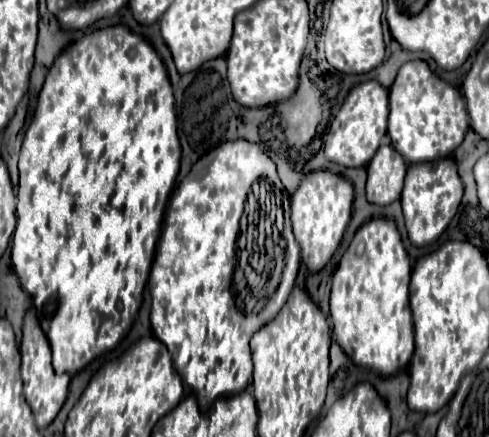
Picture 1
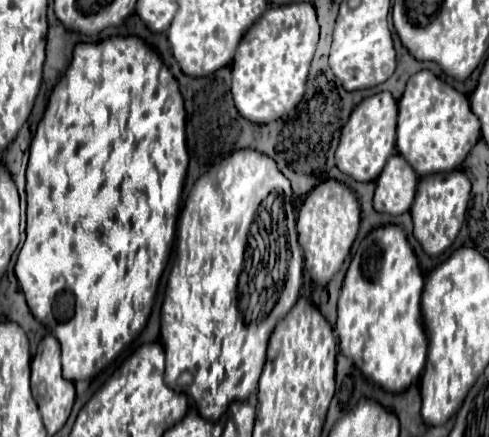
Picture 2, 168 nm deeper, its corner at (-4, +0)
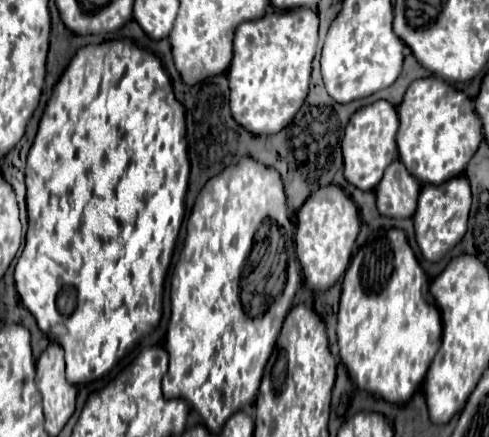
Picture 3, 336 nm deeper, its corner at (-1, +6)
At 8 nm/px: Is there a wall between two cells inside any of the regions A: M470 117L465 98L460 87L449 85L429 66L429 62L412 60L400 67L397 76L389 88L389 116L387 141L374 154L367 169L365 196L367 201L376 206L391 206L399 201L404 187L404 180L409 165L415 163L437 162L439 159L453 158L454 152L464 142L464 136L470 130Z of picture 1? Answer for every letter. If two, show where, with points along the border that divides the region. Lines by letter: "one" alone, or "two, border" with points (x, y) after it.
A: two, border (387, 142), (398, 153), (409, 164)

